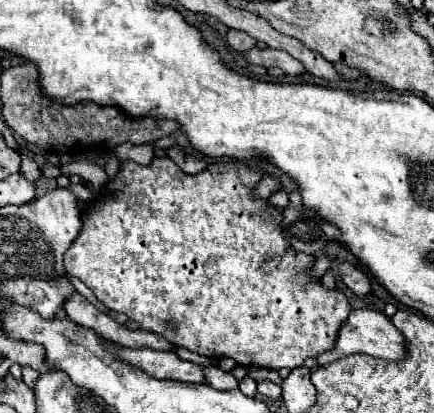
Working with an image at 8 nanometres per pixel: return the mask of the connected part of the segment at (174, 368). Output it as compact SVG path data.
M115 344L115 354L119 354L125 362L131 362L145 370L147 374L155 378L171 378L179 382L195 382L203 384L205 374L203 368L197 364L191 364L187 360L181 360L175 352L159 352L159 350L131 350Z

